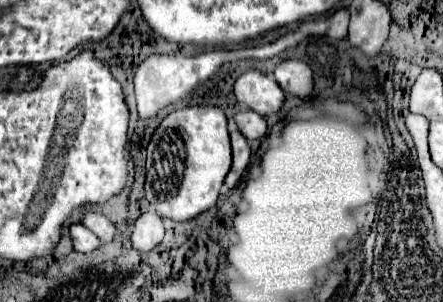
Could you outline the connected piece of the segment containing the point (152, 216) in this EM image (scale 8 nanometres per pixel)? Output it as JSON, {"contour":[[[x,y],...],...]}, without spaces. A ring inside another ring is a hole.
{"contour":[[[153,211],[141,215],[135,221],[133,235],[131,235],[133,249],[137,249],[139,253],[149,253],[149,249],[155,249],[161,241],[163,241],[161,217],[157,213],[153,213]]]}

